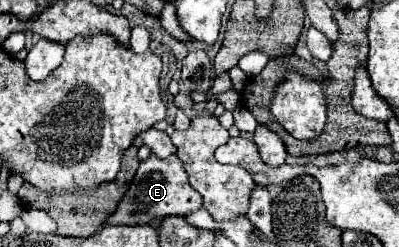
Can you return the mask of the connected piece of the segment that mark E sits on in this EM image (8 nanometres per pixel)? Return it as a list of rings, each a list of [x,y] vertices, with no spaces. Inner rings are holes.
[[[172,154],[168,158],[158,158],[158,156],[148,156],[144,162],[140,162],[138,172],[128,188],[128,192],[124,194],[124,198],[120,200],[116,212],[108,218],[106,224],[114,224],[114,226],[140,226],[140,224],[150,224],[158,218],[164,216],[172,216],[172,214],[182,214],[186,216],[192,210],[198,210],[202,206],[202,198],[196,190],[192,190],[184,164],[182,160]]]

